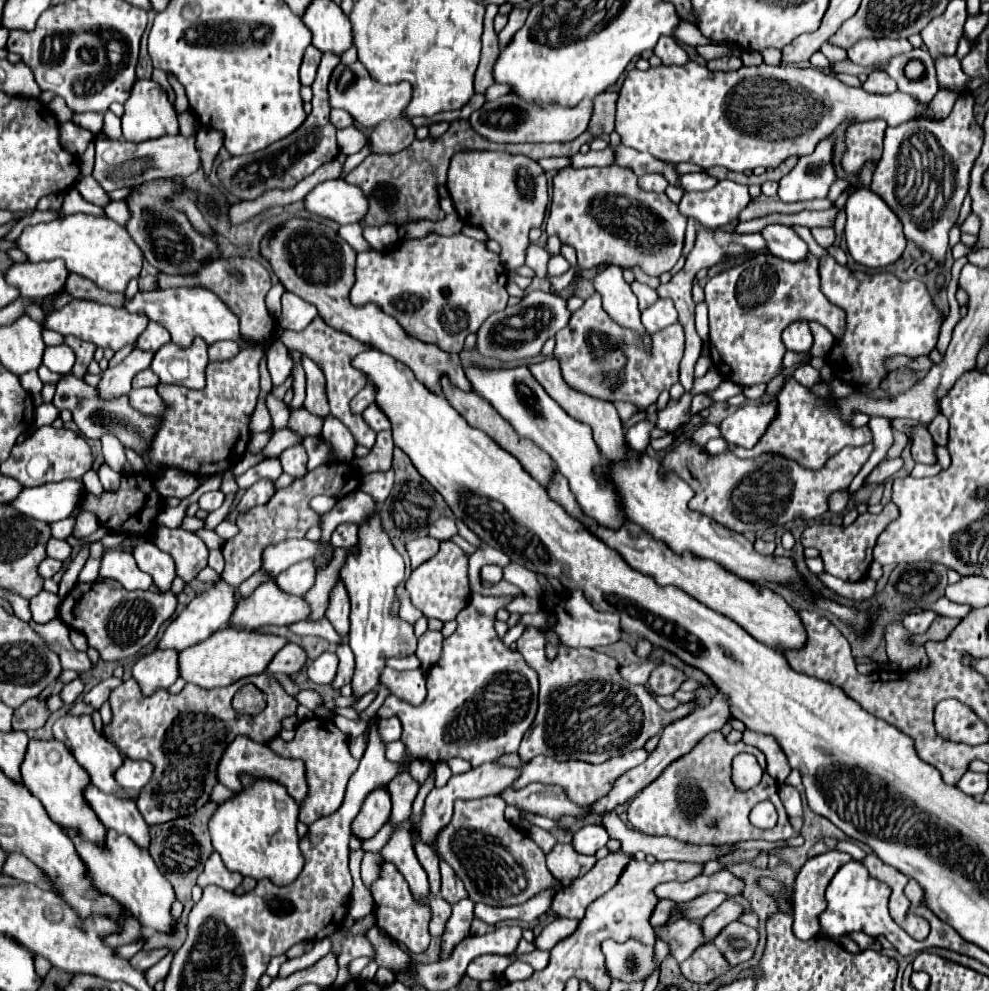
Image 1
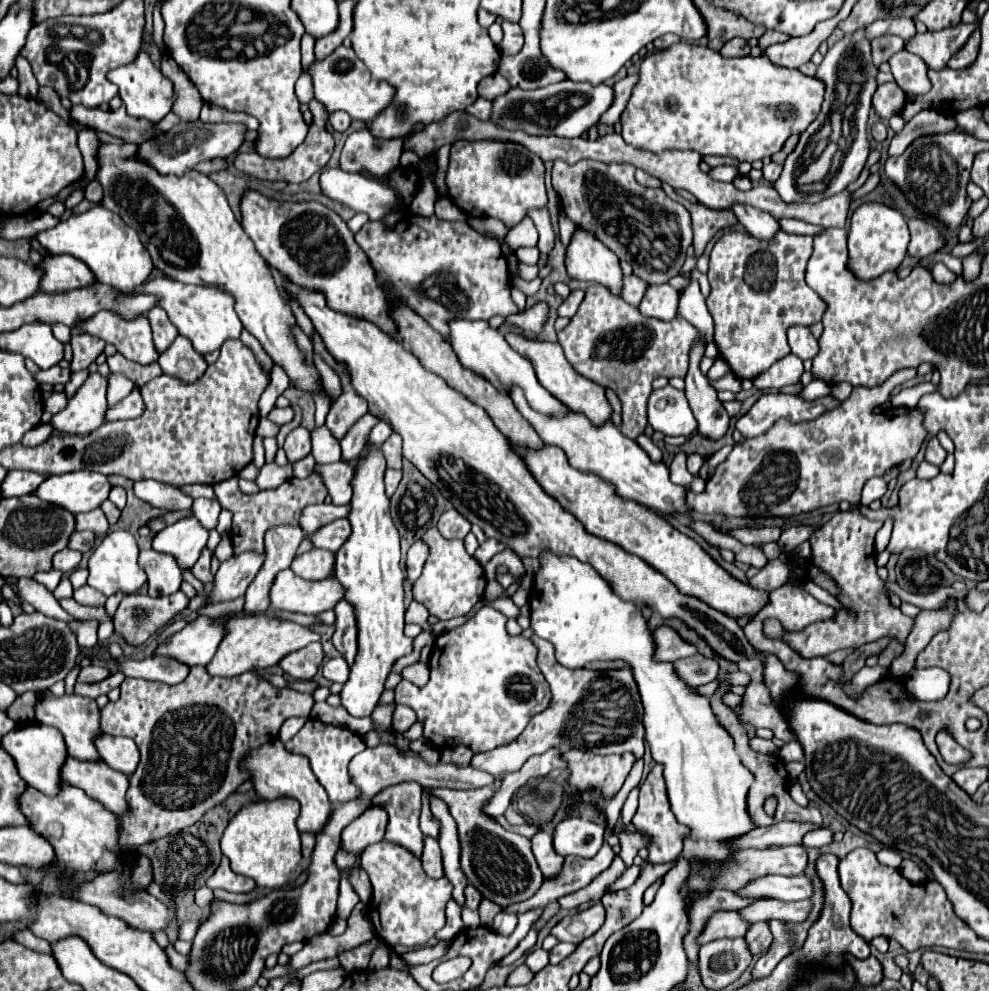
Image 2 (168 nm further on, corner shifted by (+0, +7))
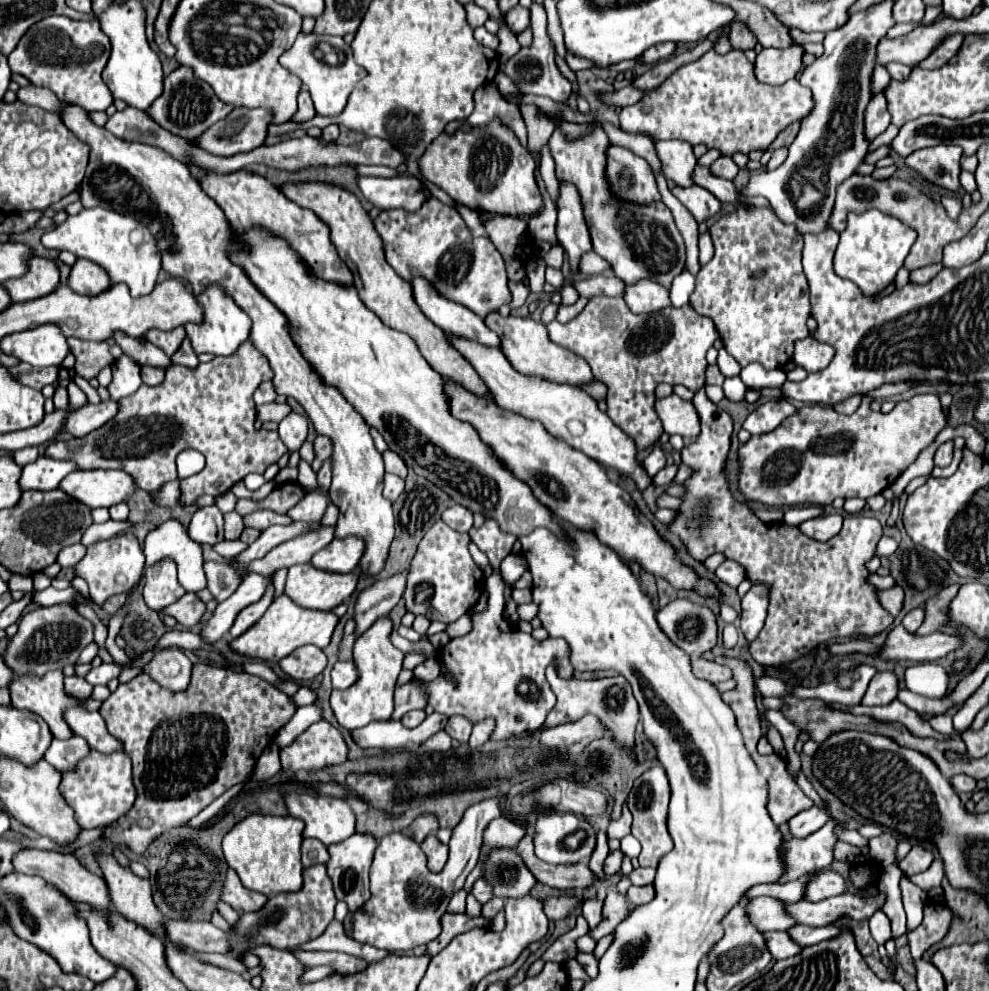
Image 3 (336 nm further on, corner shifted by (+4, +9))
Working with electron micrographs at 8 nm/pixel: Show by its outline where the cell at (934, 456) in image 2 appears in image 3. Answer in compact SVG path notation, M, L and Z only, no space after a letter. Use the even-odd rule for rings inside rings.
M945 442L935 452L935 466L945 468L951 464L951 460L953 460L953 442Z

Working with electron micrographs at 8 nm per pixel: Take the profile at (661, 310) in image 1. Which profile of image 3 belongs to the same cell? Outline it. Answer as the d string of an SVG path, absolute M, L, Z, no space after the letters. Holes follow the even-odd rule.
M649 278L627 284L625 292L623 292L623 300L627 302L627 306L633 314L657 312L671 304L669 290L665 290L665 286L657 284L655 280L649 280Z

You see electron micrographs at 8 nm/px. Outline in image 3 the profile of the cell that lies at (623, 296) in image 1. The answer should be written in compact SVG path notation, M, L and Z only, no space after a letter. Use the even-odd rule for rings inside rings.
M559 180L557 212L557 238L569 256L571 270L577 272L579 258L591 250L591 238L583 218L579 190L567 180Z

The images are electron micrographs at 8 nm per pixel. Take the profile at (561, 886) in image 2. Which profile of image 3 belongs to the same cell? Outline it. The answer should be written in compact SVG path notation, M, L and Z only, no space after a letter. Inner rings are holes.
M617 850L617 852L611 852L609 856L607 856L607 860L605 860L605 874L609 874L609 876L613 876L613 874L617 874L617 872L621 872L621 864L623 864L623 858L625 858L625 854L621 852L621 850Z

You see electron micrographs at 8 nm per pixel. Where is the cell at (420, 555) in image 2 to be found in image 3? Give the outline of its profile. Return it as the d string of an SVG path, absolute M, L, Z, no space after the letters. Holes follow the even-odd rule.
M397 574L397 578L389 578L389 582L375 582L371 588L363 590L355 604L355 622L357 636L369 630L373 622L381 616L387 616L391 608L401 600L405 590L405 574Z

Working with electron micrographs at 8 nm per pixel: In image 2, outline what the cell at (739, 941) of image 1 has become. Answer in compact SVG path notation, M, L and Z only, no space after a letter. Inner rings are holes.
M765 922L749 924L749 928L745 932L745 942L747 942L747 948L753 956L761 956L769 948L771 940L773 940L773 936L771 936L771 930Z

